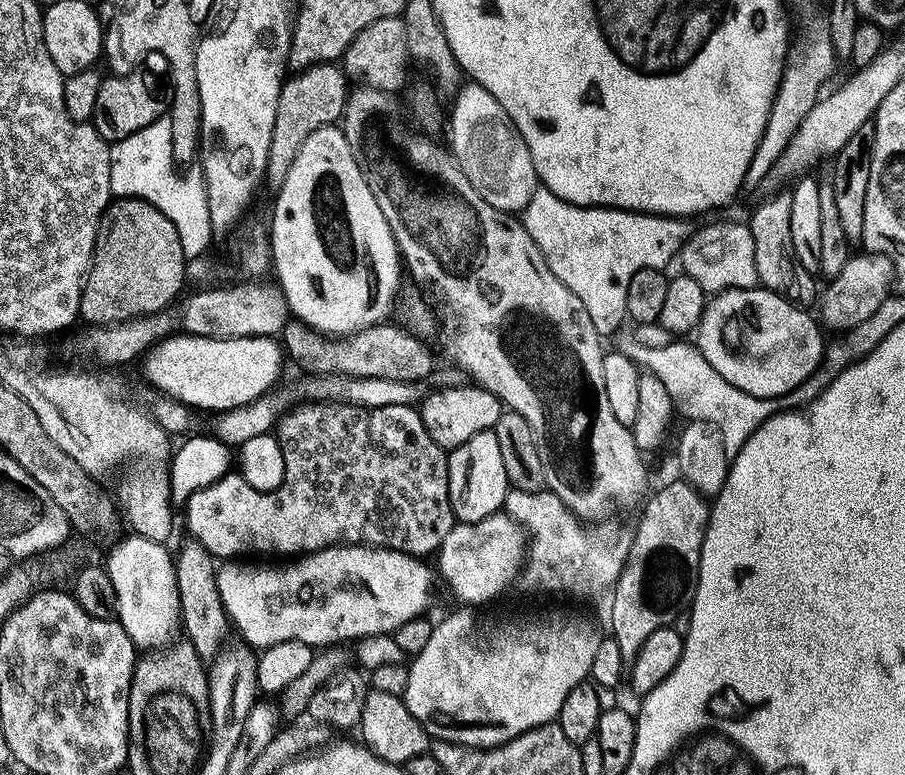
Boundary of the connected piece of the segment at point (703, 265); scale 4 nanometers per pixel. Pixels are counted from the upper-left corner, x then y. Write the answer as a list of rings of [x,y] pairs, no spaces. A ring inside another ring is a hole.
[[[747,223],[708,224],[696,232],[693,240],[685,239],[678,253],[683,275],[694,278],[706,294],[725,292],[731,288],[754,288],[760,283],[754,259],[754,234]],[[724,246],[724,264],[720,264],[720,248]]]

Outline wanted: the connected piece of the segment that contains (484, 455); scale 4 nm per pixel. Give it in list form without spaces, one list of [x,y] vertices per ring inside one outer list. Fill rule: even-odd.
[[[495,431],[474,434],[470,442],[462,442],[462,446],[448,452],[448,481],[450,506],[459,523],[482,522],[482,518],[490,518],[503,509],[510,485],[506,478],[506,462],[502,462],[502,450],[498,447]]]

